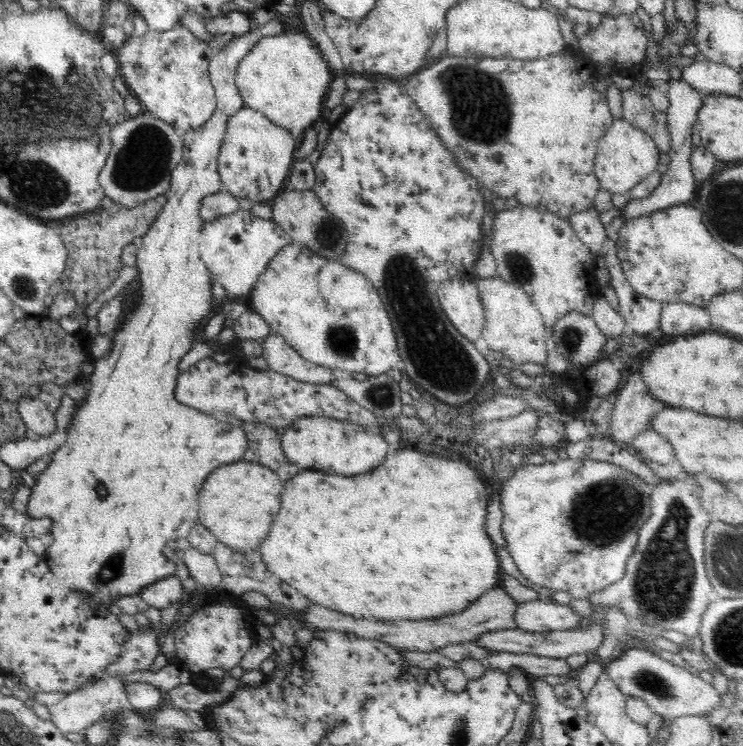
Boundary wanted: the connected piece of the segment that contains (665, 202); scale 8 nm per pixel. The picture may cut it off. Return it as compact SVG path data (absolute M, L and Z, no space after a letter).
M671 79L668 83L669 106L666 114L671 132L671 149L667 152L670 157L669 168L661 175L658 188L650 196L628 200L627 204L621 208L623 215L620 217L627 220L671 206L686 205L688 200L694 198L694 192L696 192L697 182L694 181L694 173L692 173L692 165L690 165L691 152L693 151L692 127L696 125L698 112L702 108L703 95L684 80Z

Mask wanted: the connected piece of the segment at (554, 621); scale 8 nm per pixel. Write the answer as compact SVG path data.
M540 598L519 604L514 622L518 629L541 633L578 628L583 616L568 604L551 603Z

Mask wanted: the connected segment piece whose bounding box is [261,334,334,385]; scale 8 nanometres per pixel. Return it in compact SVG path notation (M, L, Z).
M270 334L261 340L262 358L268 369L292 377L300 382L330 385L334 379L329 369L305 358L286 342L282 335Z

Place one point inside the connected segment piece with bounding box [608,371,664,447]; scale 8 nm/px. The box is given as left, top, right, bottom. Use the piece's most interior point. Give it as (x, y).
(635, 406)

